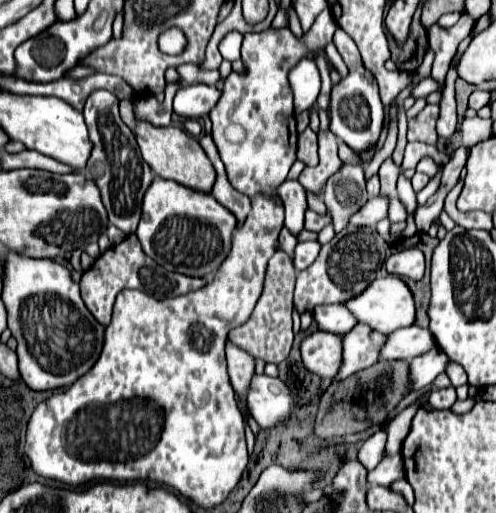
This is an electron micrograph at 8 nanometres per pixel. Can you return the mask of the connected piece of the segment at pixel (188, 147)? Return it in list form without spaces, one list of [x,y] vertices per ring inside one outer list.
[[[120,103],[120,117],[136,133],[142,157],[158,177],[176,181],[176,183],[180,183],[180,185],[184,185],[188,189],[194,189],[194,191],[210,193],[210,189],[214,187],[214,181],[216,181],[216,173],[214,173],[214,167],[212,167],[210,159],[206,157],[204,149],[200,147],[198,139],[194,139],[192,135],[188,135],[180,127],[160,129],[160,127],[154,127],[150,123],[138,121],[134,117],[134,105],[132,103]]]

